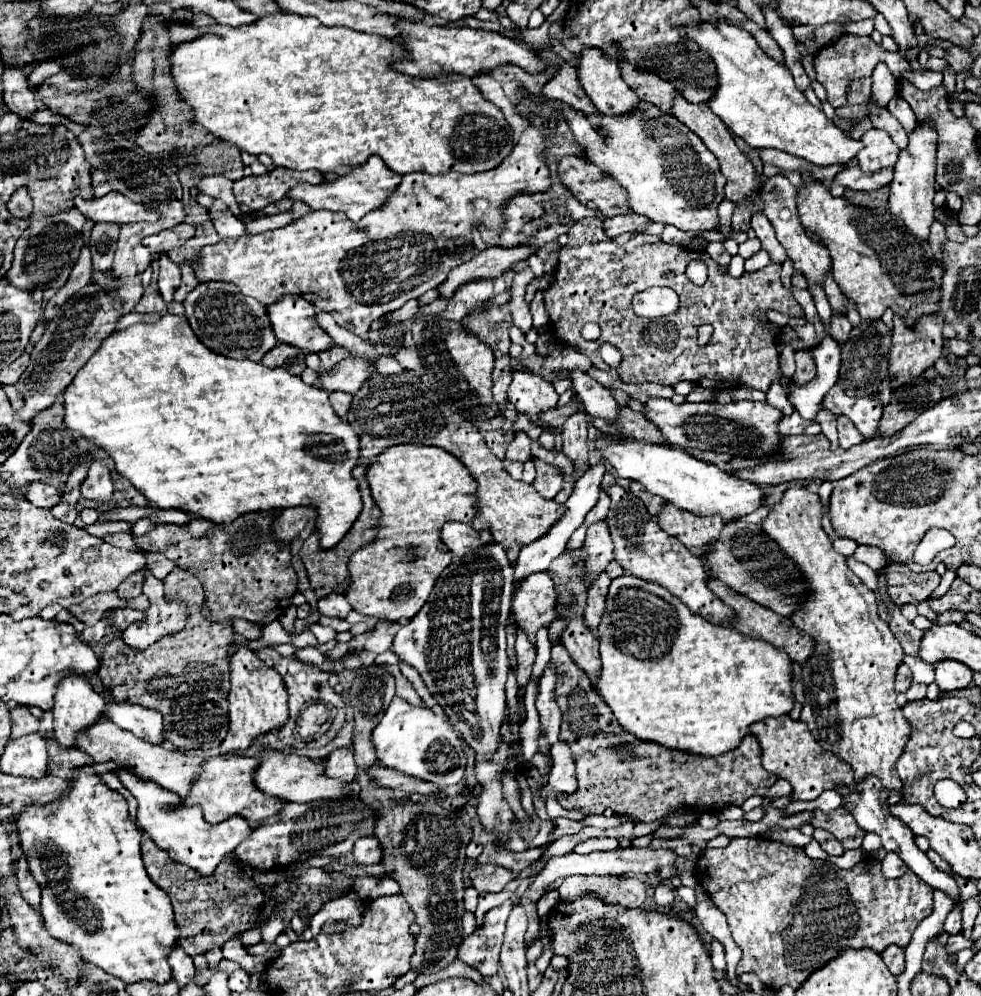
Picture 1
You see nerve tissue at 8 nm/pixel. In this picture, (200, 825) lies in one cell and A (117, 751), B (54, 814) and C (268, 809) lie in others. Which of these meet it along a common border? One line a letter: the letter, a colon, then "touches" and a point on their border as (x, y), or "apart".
A: touches (150, 781)
B: touches (139, 828)
C: touches (216, 822)

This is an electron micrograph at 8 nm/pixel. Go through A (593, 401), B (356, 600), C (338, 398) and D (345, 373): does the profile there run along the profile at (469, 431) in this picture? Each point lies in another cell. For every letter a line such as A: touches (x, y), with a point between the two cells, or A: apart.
A: apart
B: touches (451, 454)
C: touches (348, 408)
D: touches (361, 385)

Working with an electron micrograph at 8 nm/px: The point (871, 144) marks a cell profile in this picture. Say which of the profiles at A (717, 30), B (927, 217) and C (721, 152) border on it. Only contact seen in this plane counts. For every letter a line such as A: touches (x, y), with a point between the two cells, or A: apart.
A: touches (861, 149)
B: touches (897, 158)
C: apart

